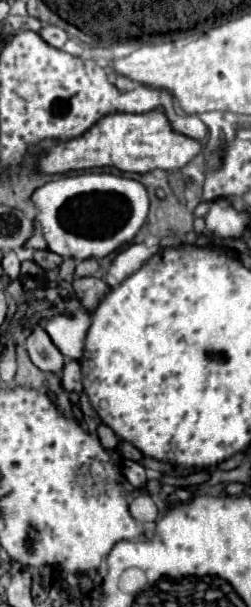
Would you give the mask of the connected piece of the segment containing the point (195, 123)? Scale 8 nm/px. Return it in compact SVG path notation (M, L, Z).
M189 116L189 136L193 140L203 142L203 138L207 138L207 134L209 134L207 126L203 126L203 122L197 116Z

